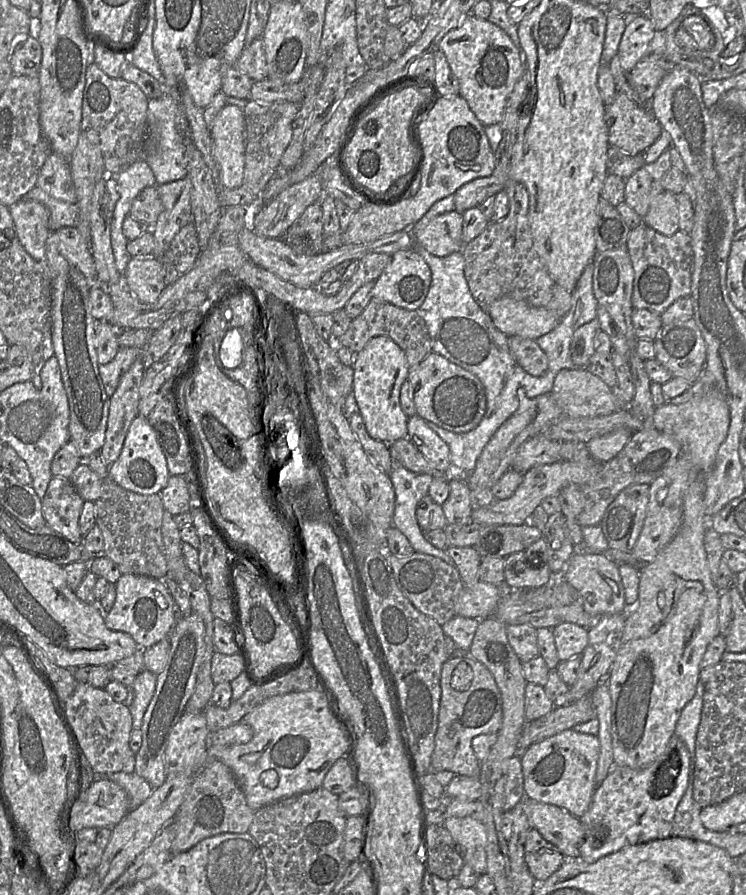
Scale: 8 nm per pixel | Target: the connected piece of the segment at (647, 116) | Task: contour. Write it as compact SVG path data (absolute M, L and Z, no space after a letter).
M619 91L613 102L605 106L604 118L608 128L609 145L630 155L642 154L663 132L661 124L649 108L637 105L625 93Z

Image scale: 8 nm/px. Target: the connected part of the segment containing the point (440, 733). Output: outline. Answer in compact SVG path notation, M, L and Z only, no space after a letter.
M470 655L449 657L442 666L441 698L438 712L438 727L435 734L435 746L431 757L431 770L434 772L450 771L456 775L479 778L481 762L477 759L472 739L481 734L496 734L502 726L503 710L502 696L492 673L479 661Z

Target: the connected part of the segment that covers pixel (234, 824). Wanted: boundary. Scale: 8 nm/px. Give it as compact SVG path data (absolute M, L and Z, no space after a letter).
M219 760L206 764L194 777L183 803L173 819L175 837L171 854L185 852L205 838L223 833L246 833L254 813L246 803L231 769Z

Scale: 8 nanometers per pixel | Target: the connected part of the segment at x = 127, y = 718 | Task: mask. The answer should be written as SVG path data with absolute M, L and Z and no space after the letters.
M77 682L75 690L64 702L65 713L76 735L78 746L97 776L134 772L135 754L129 746L132 716L124 703L114 701L100 688Z

